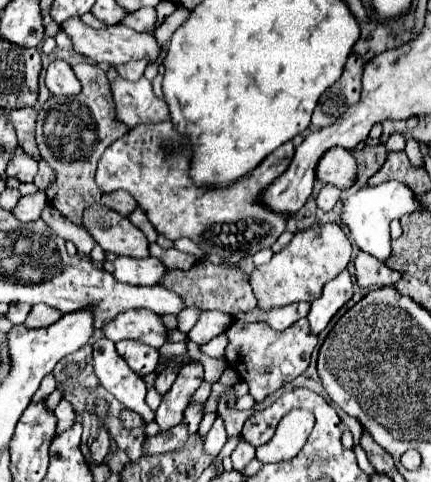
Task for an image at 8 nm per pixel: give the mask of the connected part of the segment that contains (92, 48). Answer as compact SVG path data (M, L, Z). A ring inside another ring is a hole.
M70 17L68 21L64 21L60 25L60 29L70 37L72 47L76 53L90 57L92 61L106 61L110 65L122 65L128 63L130 59L142 59L144 55L148 57L148 61L154 61L160 53L160 45L156 43L152 33L136 33L124 25L112 25L112 27L102 27L102 29L94 29L90 25L84 25L80 17Z

